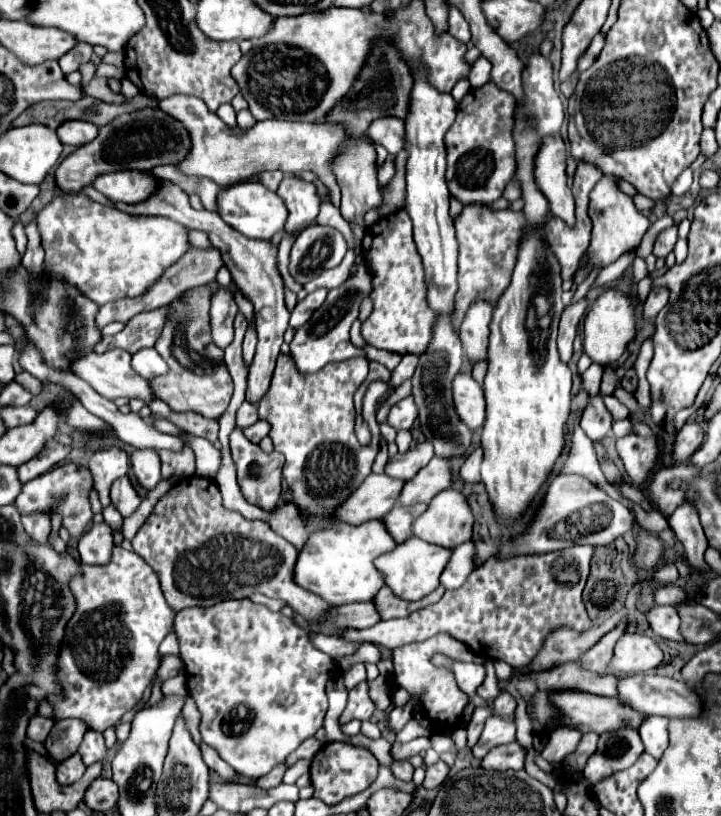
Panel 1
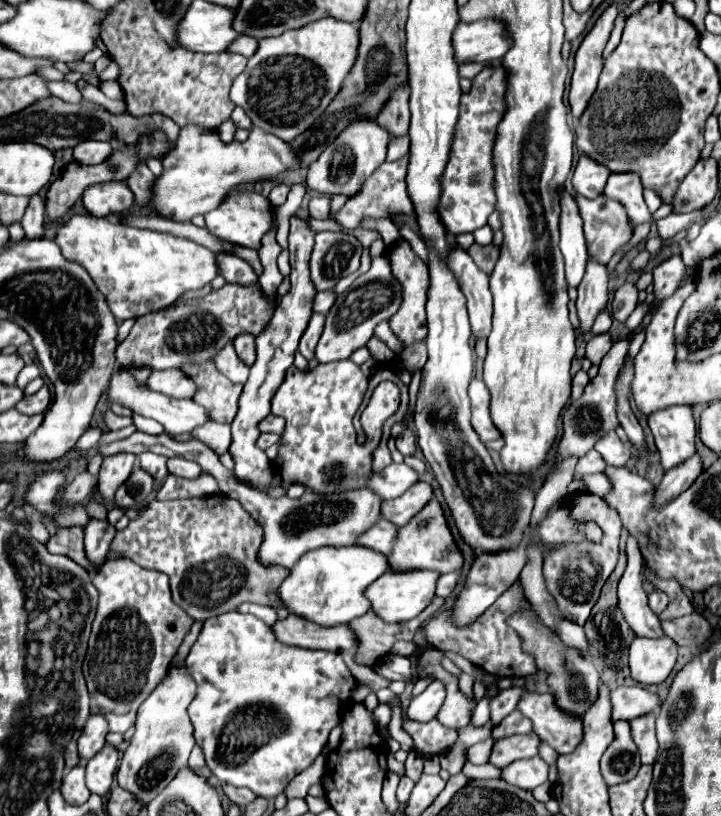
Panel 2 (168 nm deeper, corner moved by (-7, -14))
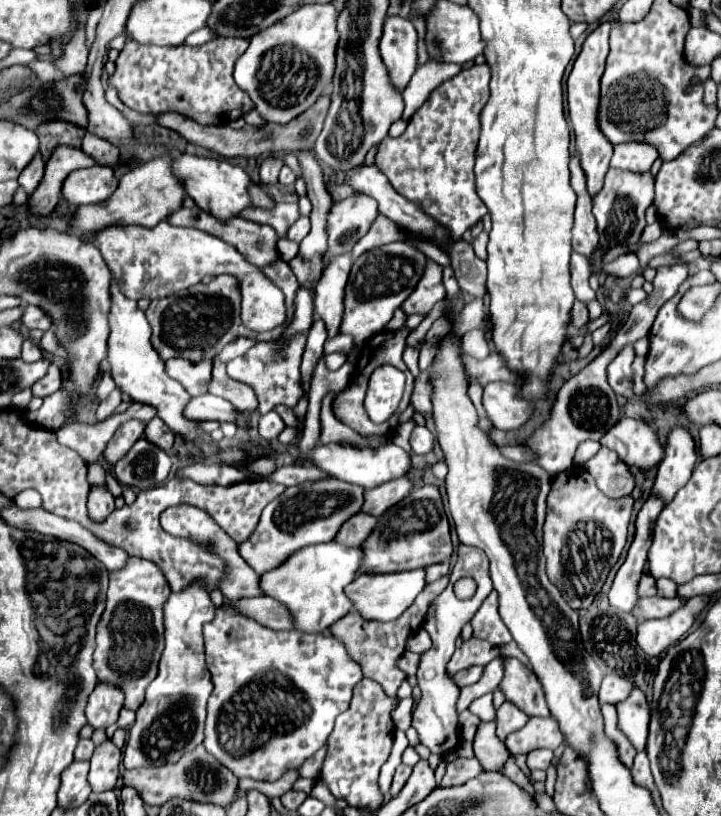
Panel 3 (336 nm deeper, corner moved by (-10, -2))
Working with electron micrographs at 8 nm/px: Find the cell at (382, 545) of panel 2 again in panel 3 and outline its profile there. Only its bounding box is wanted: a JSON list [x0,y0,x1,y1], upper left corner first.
[335,513,375,547]

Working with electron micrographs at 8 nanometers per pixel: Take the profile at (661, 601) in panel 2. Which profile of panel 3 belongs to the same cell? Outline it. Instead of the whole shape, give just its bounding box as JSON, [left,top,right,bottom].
[637,573,657,597]

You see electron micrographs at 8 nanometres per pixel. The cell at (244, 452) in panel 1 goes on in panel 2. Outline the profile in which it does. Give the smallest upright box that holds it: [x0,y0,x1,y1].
[230,215,316,493]

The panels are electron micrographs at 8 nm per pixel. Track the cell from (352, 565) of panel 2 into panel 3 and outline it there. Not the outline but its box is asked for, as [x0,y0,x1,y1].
[259,543,359,633]

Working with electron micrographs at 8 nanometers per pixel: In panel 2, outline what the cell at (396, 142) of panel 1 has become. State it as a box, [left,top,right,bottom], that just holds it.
[376,87,410,139]

